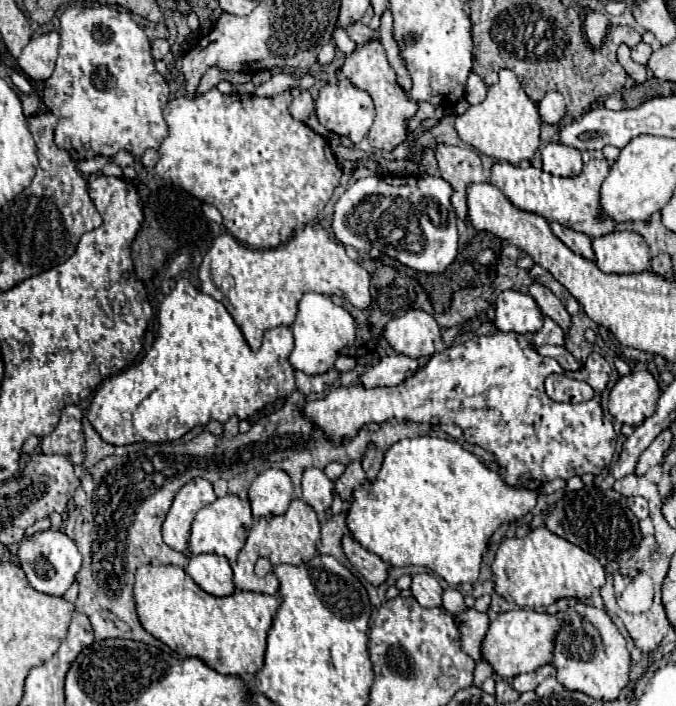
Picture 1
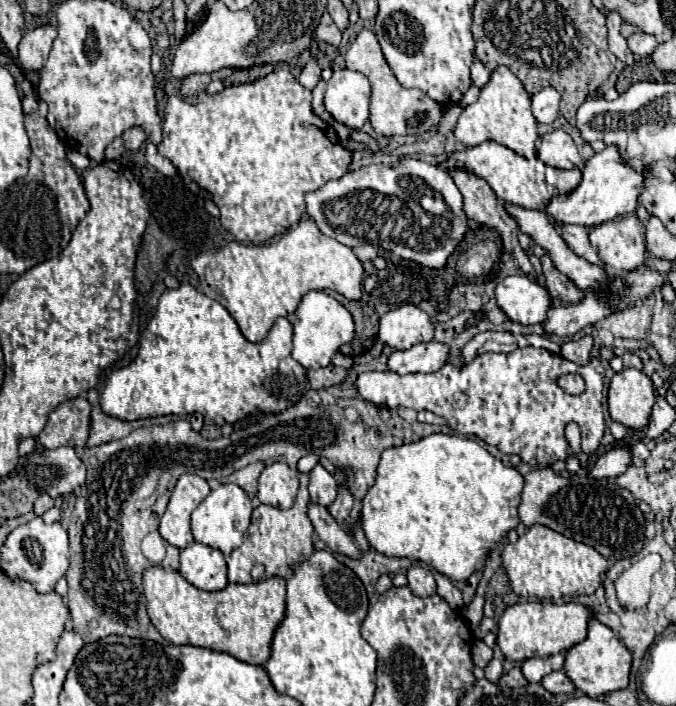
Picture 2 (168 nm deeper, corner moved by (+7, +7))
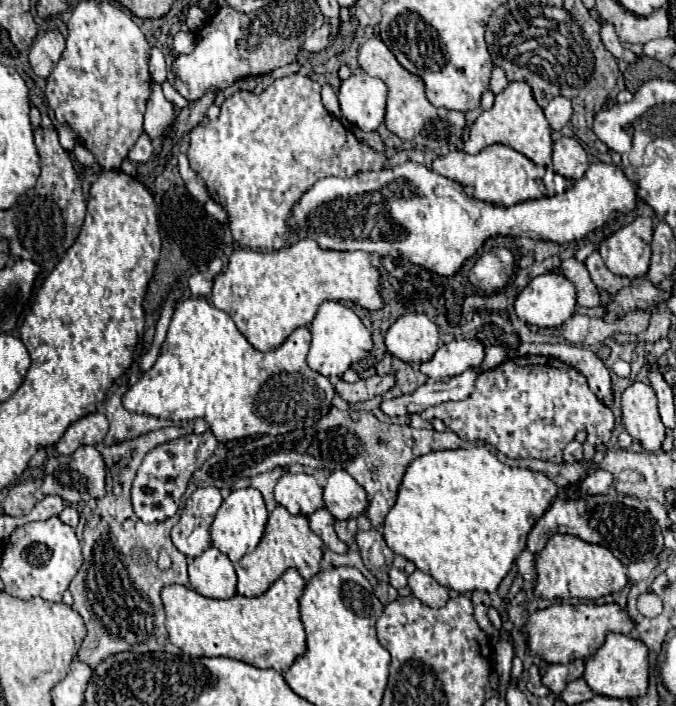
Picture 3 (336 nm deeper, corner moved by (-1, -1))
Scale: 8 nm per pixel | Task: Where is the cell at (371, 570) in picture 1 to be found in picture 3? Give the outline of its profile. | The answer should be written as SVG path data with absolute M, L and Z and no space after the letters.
M318 508L314 514L308 516L310 520L310 528L314 534L318 534L322 538L322 542L332 550L332 552L338 552L338 554L346 554L350 548L348 544L344 544L336 532L334 532L334 516L326 510L326 508Z

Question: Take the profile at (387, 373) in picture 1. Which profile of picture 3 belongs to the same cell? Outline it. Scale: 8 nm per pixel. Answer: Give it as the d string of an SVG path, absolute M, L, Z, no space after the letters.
M452 340L450 344L442 344L438 348L438 352L434 354L434 358L430 358L428 362L420 364L420 372L438 380L438 378L450 378L450 376L458 376L464 370L478 366L484 358L484 346L478 340Z

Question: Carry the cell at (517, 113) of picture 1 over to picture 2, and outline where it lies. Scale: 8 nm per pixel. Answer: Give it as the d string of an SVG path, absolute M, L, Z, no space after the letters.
M506 66L496 68L492 72L490 82L482 88L478 102L462 110L458 124L454 128L454 136L464 146L478 146L484 140L494 140L524 158L536 158L538 122L530 110L530 94Z

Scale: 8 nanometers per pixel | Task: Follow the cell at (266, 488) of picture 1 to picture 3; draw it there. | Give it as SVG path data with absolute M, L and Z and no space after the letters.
M286 472L274 488L274 498L290 514L312 514L322 506L322 486L304 472Z

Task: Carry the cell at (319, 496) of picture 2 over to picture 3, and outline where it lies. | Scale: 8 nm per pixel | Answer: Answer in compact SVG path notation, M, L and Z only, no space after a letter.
M336 470L328 476L324 486L324 506L336 520L348 520L352 516L360 516L366 506L364 488L346 474L344 470Z

